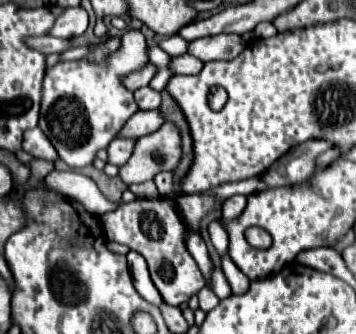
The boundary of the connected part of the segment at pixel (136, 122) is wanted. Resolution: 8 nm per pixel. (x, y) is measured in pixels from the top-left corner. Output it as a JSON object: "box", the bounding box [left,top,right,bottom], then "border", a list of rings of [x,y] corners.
{"box":[120,110,164,138],"border":[[[138,110],[126,126],[120,130],[120,138],[142,138],[164,124],[164,114],[160,110]]]}

